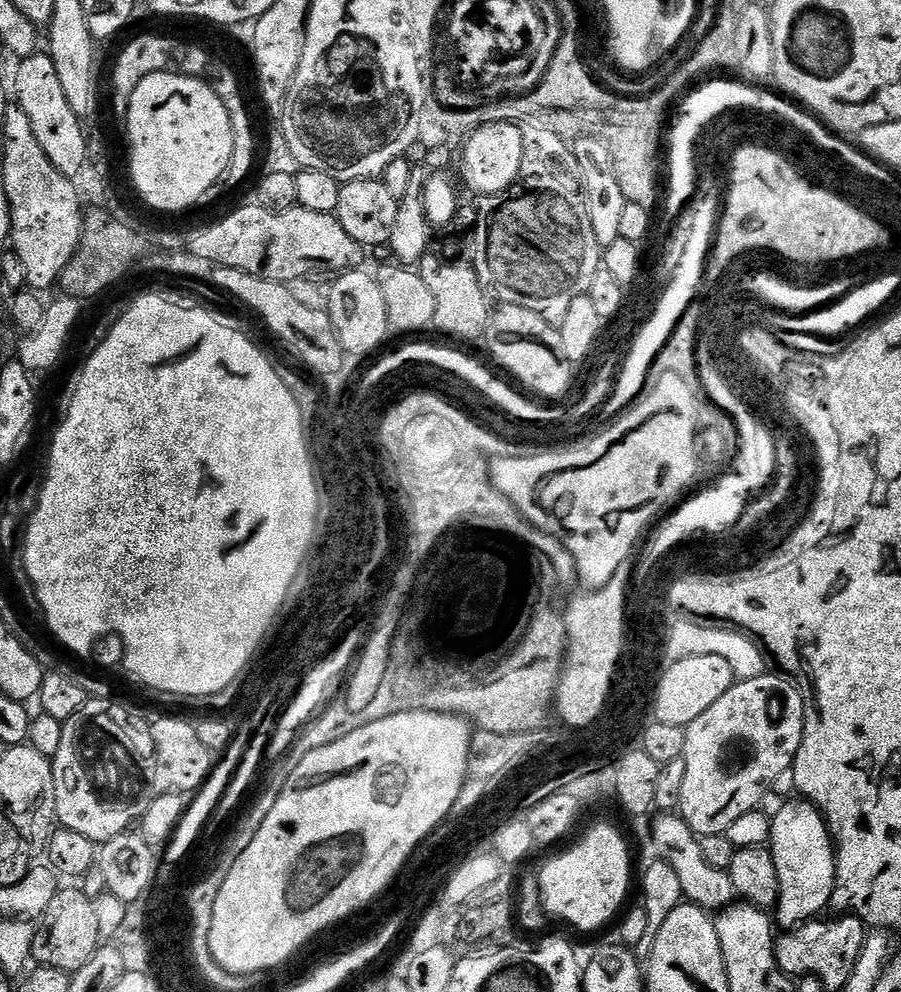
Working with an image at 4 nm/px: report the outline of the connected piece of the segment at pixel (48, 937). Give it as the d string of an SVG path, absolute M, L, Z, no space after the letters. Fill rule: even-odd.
M61 887L50 898L36 929L31 959L42 968L57 968L69 974L82 970L102 944L102 916L97 905L79 887Z

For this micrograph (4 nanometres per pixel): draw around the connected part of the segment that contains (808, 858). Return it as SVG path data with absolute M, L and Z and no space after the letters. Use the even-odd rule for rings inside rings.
M803 798L787 801L772 821L770 851L774 858L774 870L778 870L780 896L776 899L774 920L781 929L798 928L805 921L819 917L825 907L831 905L832 892L836 888L836 854L832 834L819 808Z

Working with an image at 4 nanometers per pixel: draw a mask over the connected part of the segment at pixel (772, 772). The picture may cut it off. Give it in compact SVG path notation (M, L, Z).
M765 674L733 683L732 688L706 710L706 714L698 714L698 718L684 728L686 776L682 781L678 812L697 836L727 833L729 826L742 818L742 814L757 811L774 778L795 762L798 746L804 737L804 699L791 679L780 676Z

